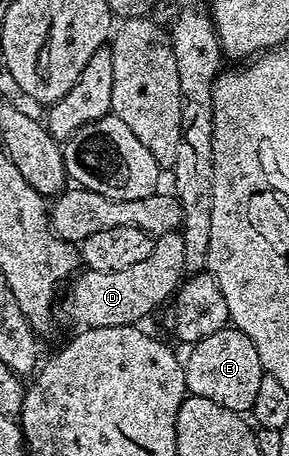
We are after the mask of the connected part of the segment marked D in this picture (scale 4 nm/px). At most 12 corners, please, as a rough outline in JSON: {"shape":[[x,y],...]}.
{"shape":[[185,238],[153,240],[123,271],[77,272],[62,297],[80,329],[143,322],[185,280]]}

